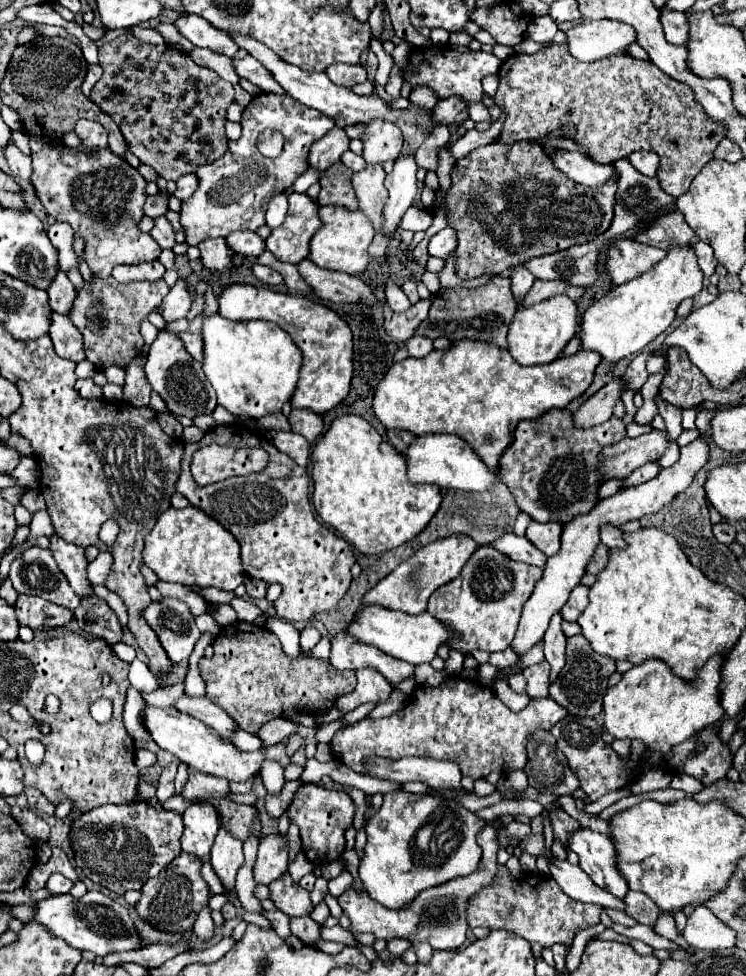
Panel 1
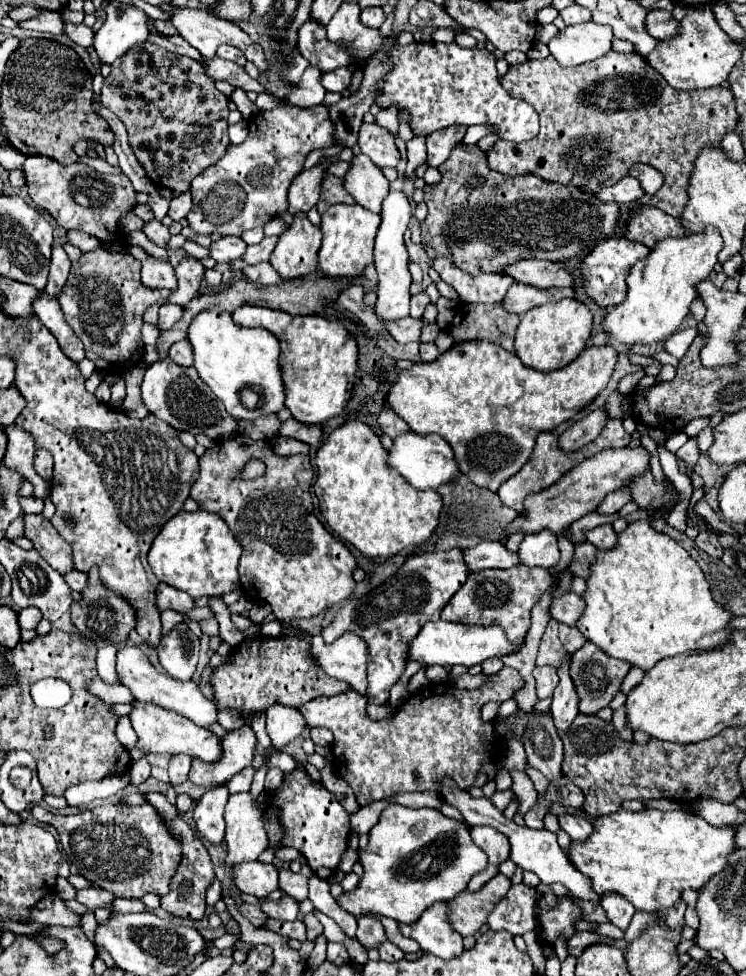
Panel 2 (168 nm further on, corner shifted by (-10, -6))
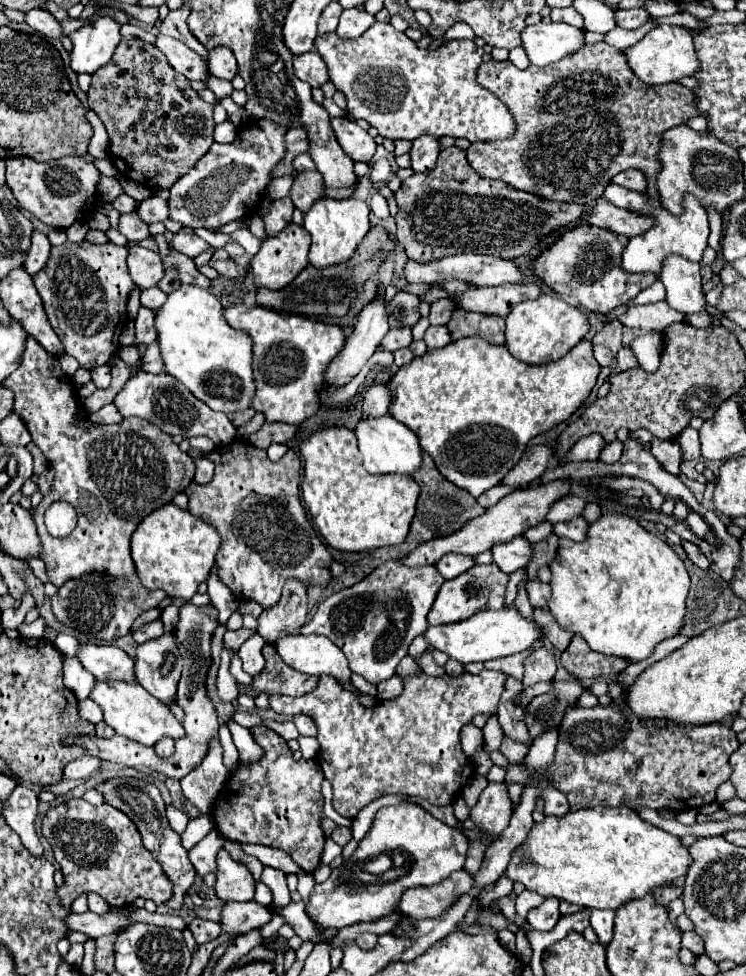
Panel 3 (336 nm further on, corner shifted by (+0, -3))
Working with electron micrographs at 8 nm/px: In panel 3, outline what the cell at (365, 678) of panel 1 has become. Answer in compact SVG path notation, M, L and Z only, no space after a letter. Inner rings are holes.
M388 560L358 584L328 596L300 632L330 638L346 654L352 672L378 684L394 676L394 670L406 656L410 642L418 634L426 632L426 614L432 608L442 582L444 580L434 566L408 568L396 560Z

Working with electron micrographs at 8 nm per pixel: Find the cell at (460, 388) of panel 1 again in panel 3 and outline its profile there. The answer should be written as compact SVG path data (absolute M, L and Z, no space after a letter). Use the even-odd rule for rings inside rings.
M472 336L472 338L462 338L462 340L456 340L456 342L450 342L448 346L444 348L438 348L438 350L430 350L426 352L424 356L420 358L414 358L410 364L402 366L388 382L388 388L390 388L390 394L392 394L392 404L390 404L390 414L402 422L404 426L408 426L410 430L414 430L418 434L418 442L420 446L424 448L424 452L428 452L432 458L434 458L434 464L436 468L440 470L440 474L450 480L452 484L456 484L458 488L470 492L474 498L478 498L482 492L486 492L488 488L496 486L502 482L502 478L508 474L508 470L522 458L524 450L526 450L526 444L528 440L532 440L534 436L562 424L564 420L568 420L584 402L586 398L590 396L590 390L594 388L596 384L596 378L600 374L600 364L594 360L592 356L592 344L588 340L582 340L580 344L576 344L564 358L556 360L556 362L548 362L548 364L540 364L540 366L532 366L532 364L524 364L520 360L516 360L506 346L496 346L496 344L490 344L486 342L484 338L480 336Z

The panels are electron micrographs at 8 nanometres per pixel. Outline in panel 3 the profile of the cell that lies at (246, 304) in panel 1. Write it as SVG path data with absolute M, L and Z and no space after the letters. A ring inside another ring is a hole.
M232 304L224 310L224 318L232 328L246 330L254 344L254 358L252 358L252 374L256 382L256 394L252 398L252 408L256 412L262 412L266 422L286 422L286 424L302 424L306 418L314 416L318 412L318 392L322 388L324 370L344 346L344 332L340 326L324 324L318 320L310 320L306 316L296 314L278 314L274 310L268 310L264 306L244 306L244 304Z

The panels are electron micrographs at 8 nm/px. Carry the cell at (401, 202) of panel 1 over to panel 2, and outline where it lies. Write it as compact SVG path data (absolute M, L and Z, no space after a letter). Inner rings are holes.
M390 191L382 203L382 225L376 235L376 249L374 249L374 265L378 271L378 301L376 313L382 319L402 319L410 315L410 271L408 271L408 253L404 245L404 231L408 229L410 219L414 217L414 203L410 195L404 191Z

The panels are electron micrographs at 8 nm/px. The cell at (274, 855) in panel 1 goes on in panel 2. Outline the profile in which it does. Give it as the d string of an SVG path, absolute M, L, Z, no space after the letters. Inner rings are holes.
M262 861L234 865L234 883L242 893L264 899L268 893L278 889L278 867Z

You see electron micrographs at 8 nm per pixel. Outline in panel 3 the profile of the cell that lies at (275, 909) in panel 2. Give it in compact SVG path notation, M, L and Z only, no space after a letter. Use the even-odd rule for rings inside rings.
M226 902L220 914L222 934L242 936L252 928L260 928L272 920L272 914L266 906L258 902Z

